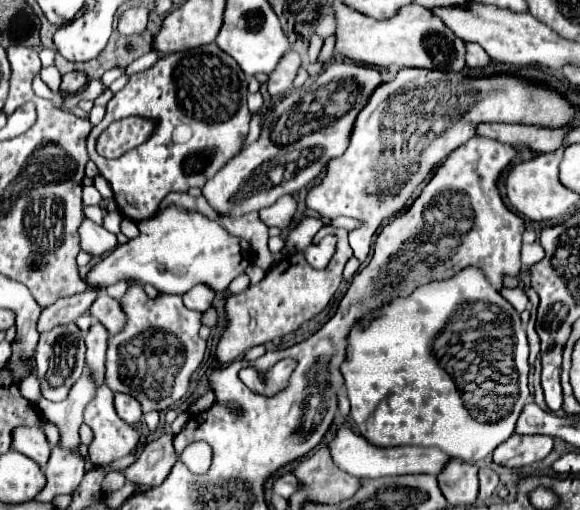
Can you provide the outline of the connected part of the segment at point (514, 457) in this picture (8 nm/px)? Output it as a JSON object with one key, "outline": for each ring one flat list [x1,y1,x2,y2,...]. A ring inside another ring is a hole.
{"outline":[[512,434,494,450,494,462,508,468,522,468,544,460,552,452,552,436,520,436]]}

